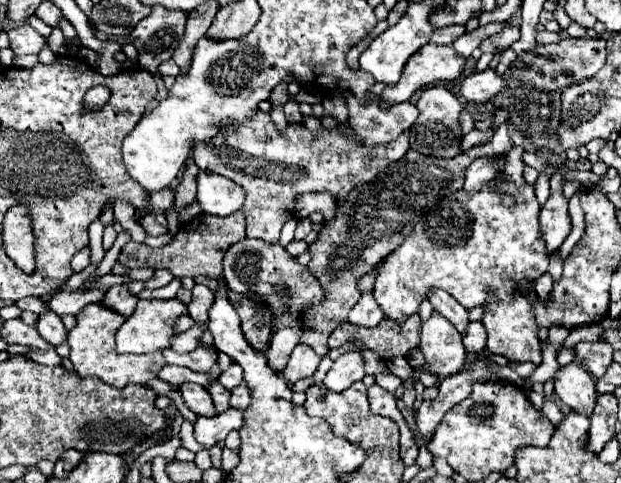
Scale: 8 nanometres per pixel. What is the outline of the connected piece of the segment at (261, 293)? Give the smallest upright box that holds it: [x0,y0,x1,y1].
[222,239,324,373]

